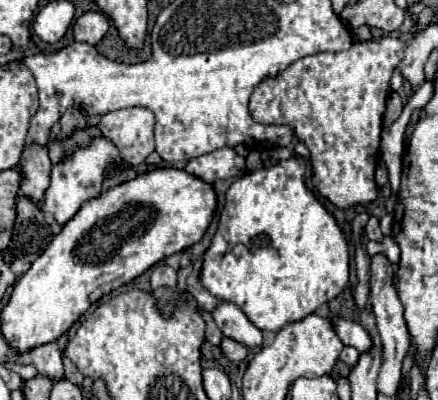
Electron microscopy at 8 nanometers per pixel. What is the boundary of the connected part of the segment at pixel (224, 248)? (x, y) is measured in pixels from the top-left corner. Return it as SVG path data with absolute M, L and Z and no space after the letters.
M293 156L269 168L237 178L225 192L219 228L203 254L201 284L219 300L237 304L247 318L267 332L279 332L287 322L299 322L343 292L349 282L348 242L335 218L305 186L305 160Z

